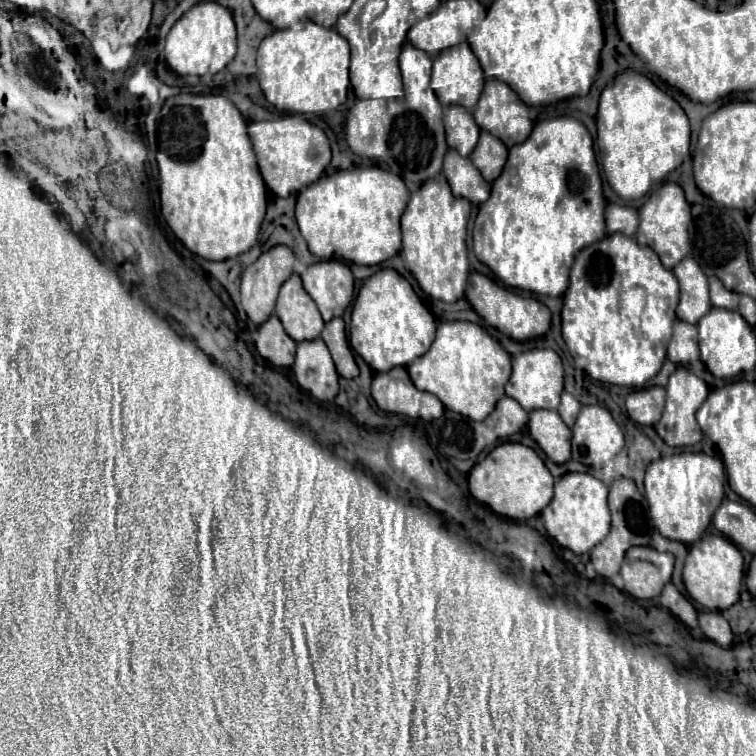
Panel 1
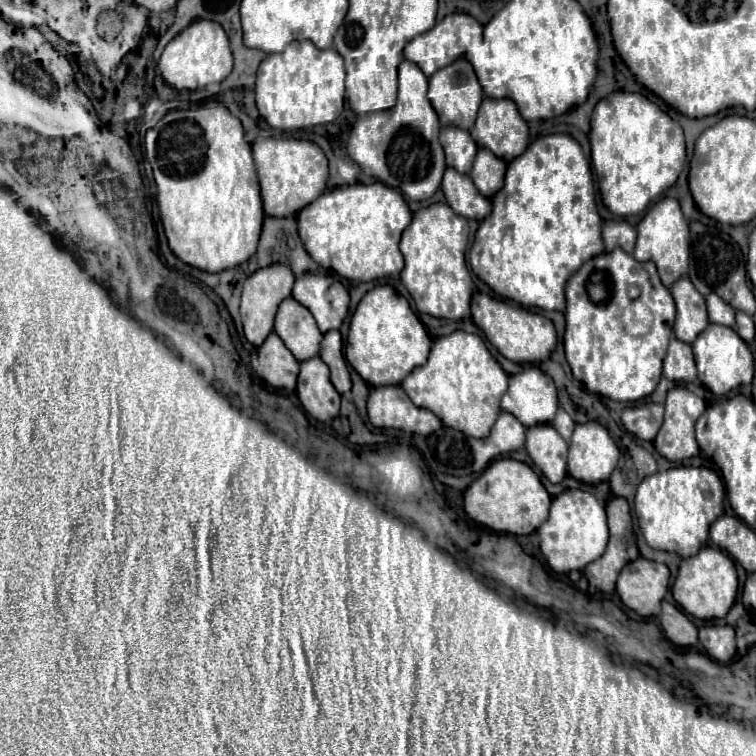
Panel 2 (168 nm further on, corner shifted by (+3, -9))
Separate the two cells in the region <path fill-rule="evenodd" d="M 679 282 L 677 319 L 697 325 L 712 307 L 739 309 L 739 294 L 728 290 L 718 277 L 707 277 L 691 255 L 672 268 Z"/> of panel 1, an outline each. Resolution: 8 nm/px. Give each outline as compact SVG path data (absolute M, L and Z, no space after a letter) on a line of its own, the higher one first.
M690 254L672 268L672 273L679 282L677 319L697 325L700 317L713 307L709 295L709 277Z
M709 277L709 295L713 307L739 309L739 294L728 290L718 277Z

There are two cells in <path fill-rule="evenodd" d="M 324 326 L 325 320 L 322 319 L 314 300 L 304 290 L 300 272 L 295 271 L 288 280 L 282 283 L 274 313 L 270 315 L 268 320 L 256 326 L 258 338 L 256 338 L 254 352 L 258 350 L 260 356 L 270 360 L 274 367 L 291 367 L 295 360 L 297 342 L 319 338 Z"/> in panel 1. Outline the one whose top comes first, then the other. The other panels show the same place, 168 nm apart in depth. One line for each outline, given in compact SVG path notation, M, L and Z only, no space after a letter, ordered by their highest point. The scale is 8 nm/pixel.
M298 271L282 283L274 312L280 318L286 334L296 342L319 338L325 326L314 300L304 290Z
M274 312L268 320L256 326L255 330L258 338L254 352L258 350L260 356L270 360L274 367L291 367L295 360L297 342L286 334L278 315Z

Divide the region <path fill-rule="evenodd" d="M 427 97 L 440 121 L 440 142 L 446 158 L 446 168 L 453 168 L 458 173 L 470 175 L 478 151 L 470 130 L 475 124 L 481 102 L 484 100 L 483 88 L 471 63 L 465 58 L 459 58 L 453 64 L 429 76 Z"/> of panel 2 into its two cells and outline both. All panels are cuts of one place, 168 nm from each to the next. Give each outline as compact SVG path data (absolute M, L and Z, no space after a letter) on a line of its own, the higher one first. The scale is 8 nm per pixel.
M459 58L453 64L439 69L428 77L429 102L437 112L440 126L456 126L459 129L471 130L480 112L484 100L483 88L471 63L465 58Z
M442 126L440 142L446 158L446 168L453 168L458 173L470 175L478 151L470 130L459 129L456 126Z

